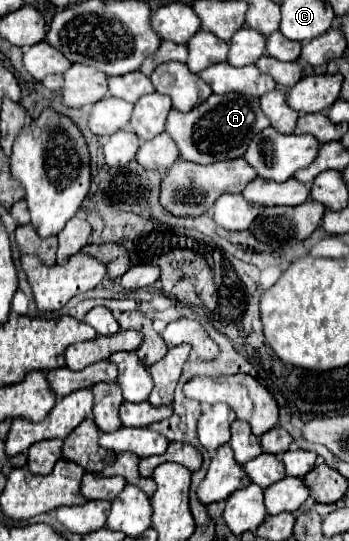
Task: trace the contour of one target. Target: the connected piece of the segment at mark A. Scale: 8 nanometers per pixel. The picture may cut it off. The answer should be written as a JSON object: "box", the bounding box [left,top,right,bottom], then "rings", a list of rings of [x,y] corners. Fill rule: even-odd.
{"box":[166,94,270,164],"rings":[[[212,94],[206,102],[196,106],[194,110],[182,114],[178,110],[170,110],[166,120],[166,132],[176,142],[180,150],[180,158],[196,164],[214,164],[222,160],[242,158],[248,142],[270,122],[260,114],[258,98],[248,98],[242,94],[226,94],[216,96]]]}

